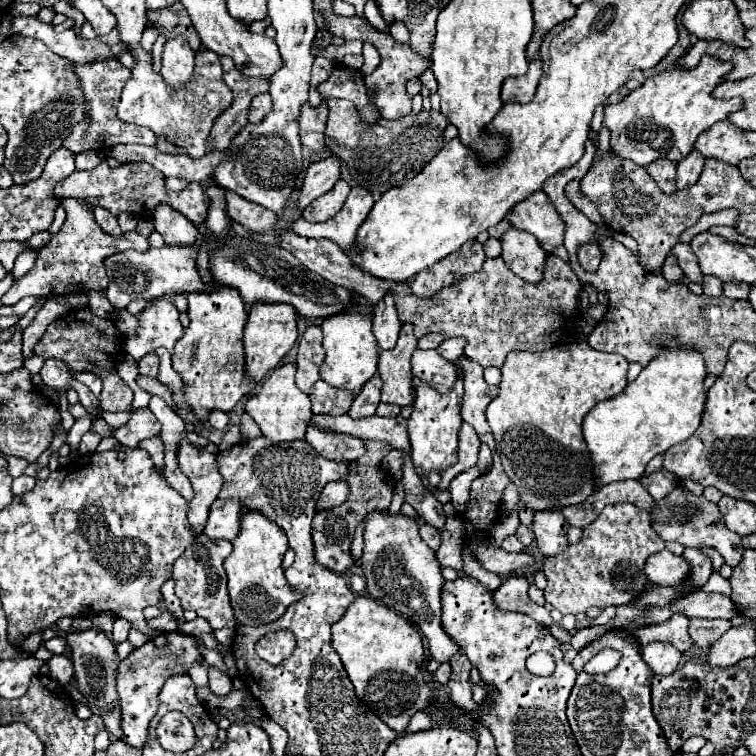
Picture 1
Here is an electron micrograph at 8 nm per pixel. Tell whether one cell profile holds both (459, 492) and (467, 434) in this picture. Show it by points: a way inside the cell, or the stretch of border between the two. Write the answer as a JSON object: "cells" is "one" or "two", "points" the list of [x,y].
{"cells":"two","points":[[449,488],[451,481],[456,476],[458,476],[459,473],[462,473],[464,470],[470,469],[471,467],[474,467],[477,464]]}

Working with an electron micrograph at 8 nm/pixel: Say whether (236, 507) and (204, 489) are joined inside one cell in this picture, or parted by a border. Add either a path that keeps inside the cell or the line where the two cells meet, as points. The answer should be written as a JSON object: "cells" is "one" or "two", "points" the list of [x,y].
{"cells":"two","points":[[202,534],[208,519],[210,506],[218,498]]}

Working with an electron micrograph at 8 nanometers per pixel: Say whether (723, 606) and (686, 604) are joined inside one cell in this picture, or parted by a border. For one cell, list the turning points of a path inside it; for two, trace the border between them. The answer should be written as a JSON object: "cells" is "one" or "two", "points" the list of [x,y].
{"cells":"one","points":[[705,606]]}

